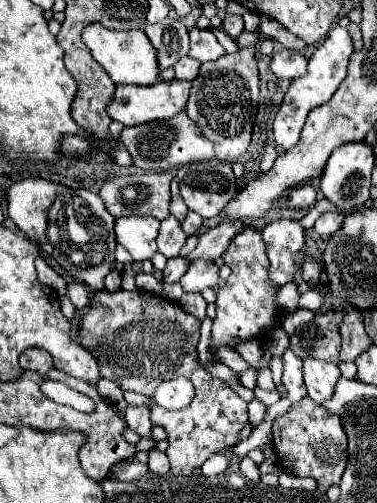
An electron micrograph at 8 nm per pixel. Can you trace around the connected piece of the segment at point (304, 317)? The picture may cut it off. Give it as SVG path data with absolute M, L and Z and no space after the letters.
M299 309L297 313L293 313L293 315L283 323L283 329L291 335L299 325L303 325L303 323L311 323L313 317L315 317L315 315L313 315L311 311L303 311L303 309Z

